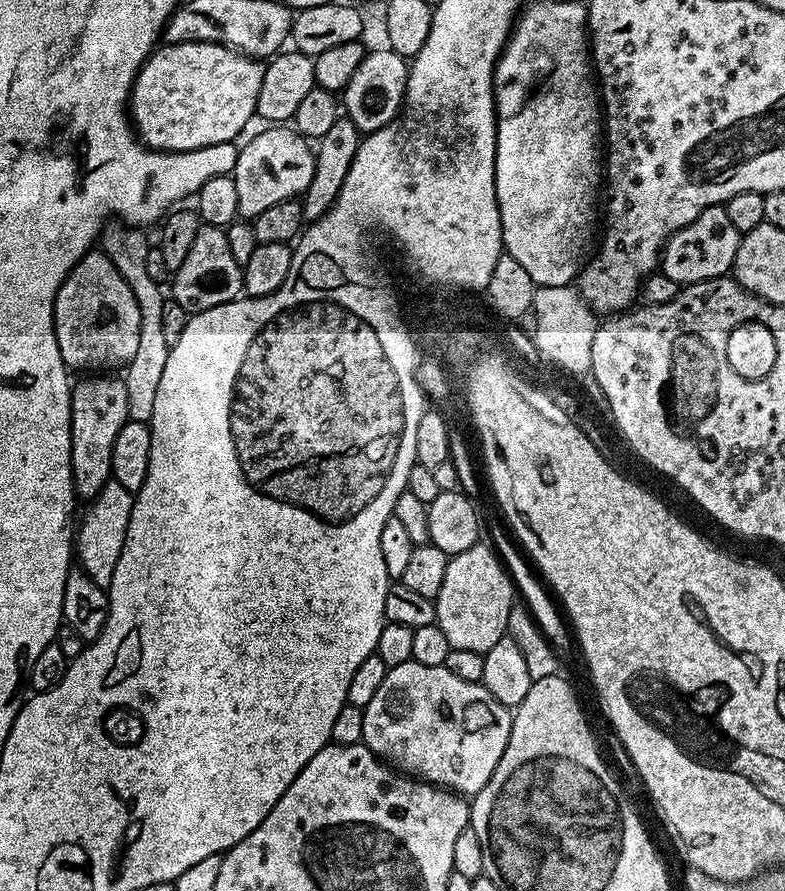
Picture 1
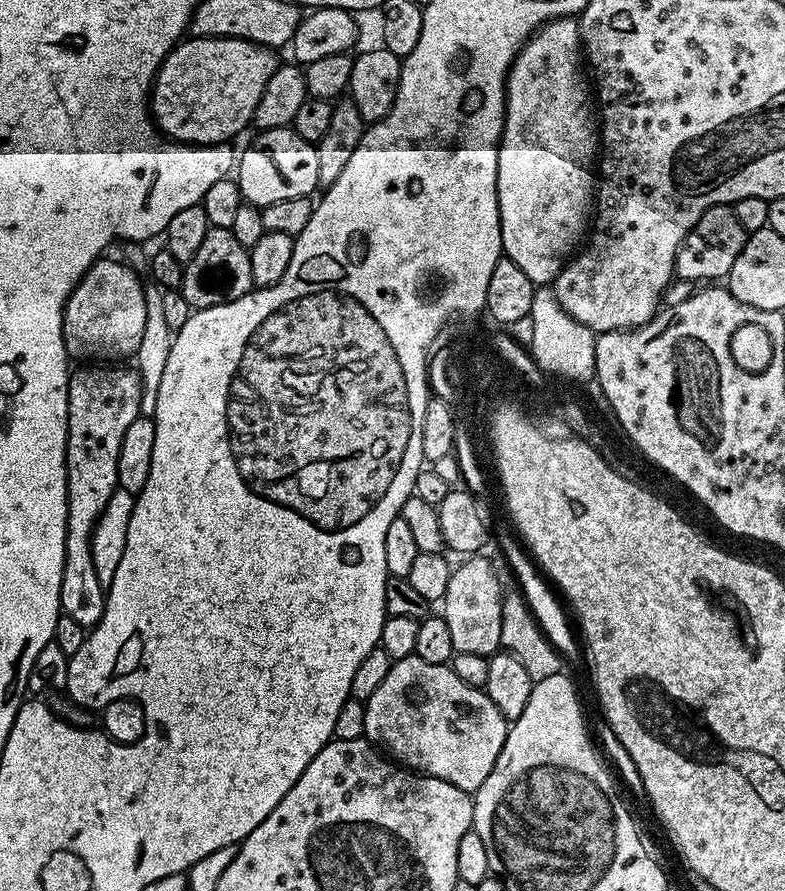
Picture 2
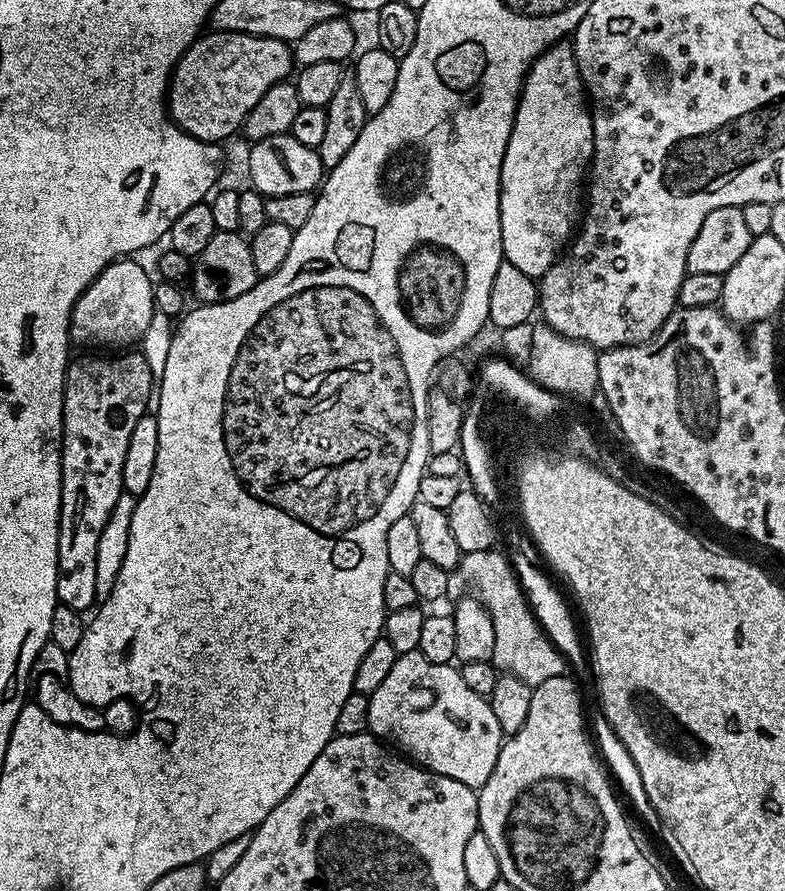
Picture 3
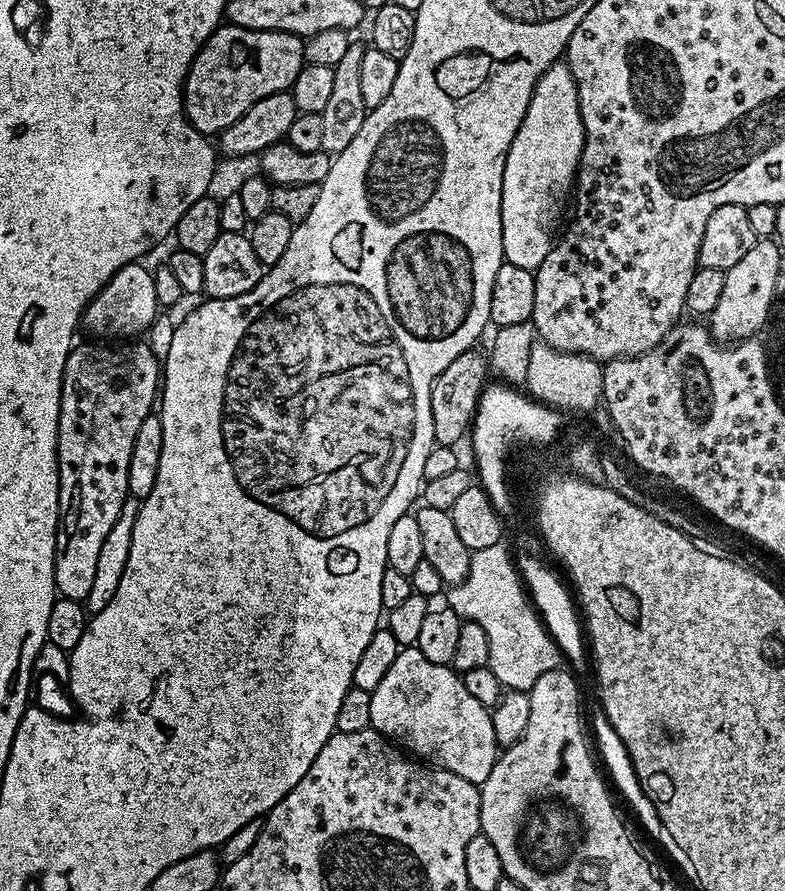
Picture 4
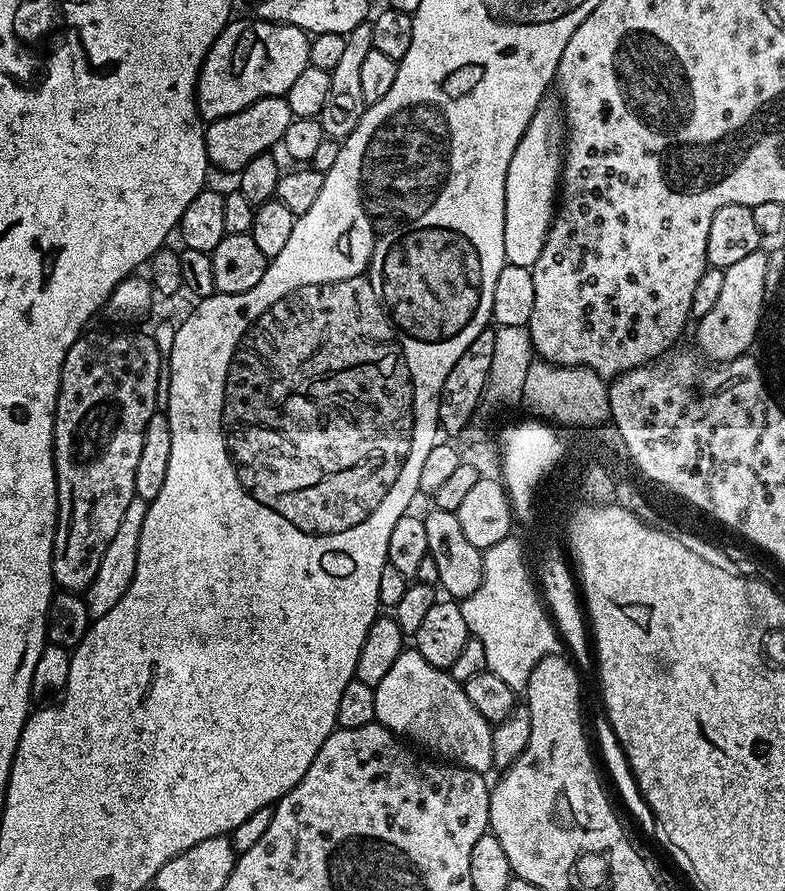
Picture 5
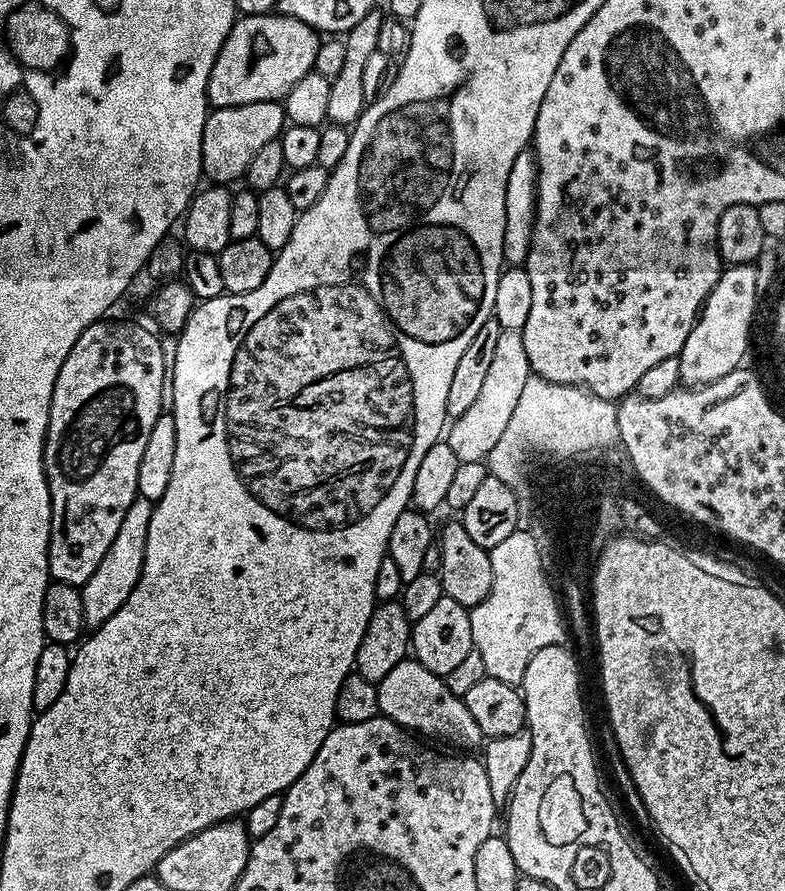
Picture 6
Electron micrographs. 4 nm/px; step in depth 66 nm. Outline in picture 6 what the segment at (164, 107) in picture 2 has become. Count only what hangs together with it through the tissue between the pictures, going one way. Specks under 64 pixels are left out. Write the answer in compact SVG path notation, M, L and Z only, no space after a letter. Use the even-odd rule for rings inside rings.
M241 15L230 34L226 34L218 58L214 58L214 70L210 70L208 83L209 105L229 108L250 102L283 101L301 78L315 69L321 43L321 33L293 16Z

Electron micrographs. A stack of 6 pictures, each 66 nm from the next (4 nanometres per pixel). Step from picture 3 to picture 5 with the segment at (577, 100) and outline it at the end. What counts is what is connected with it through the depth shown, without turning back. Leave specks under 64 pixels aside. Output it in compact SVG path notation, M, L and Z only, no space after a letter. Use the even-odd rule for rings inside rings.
M545 98L530 118L530 126L526 126L526 134L522 134L522 142L518 142L514 158L510 158L510 170L506 170L504 259L507 263L532 269L534 262L538 262L538 254L542 254L558 203L565 140L561 105L555 99Z

